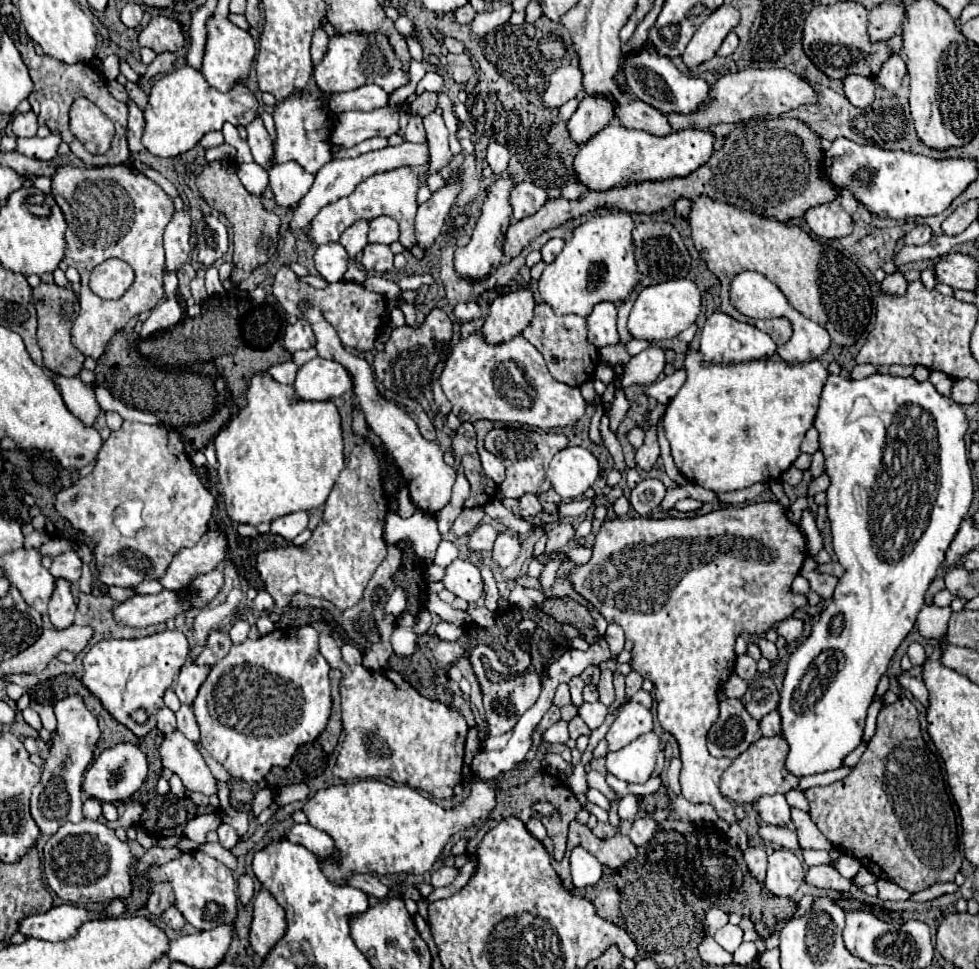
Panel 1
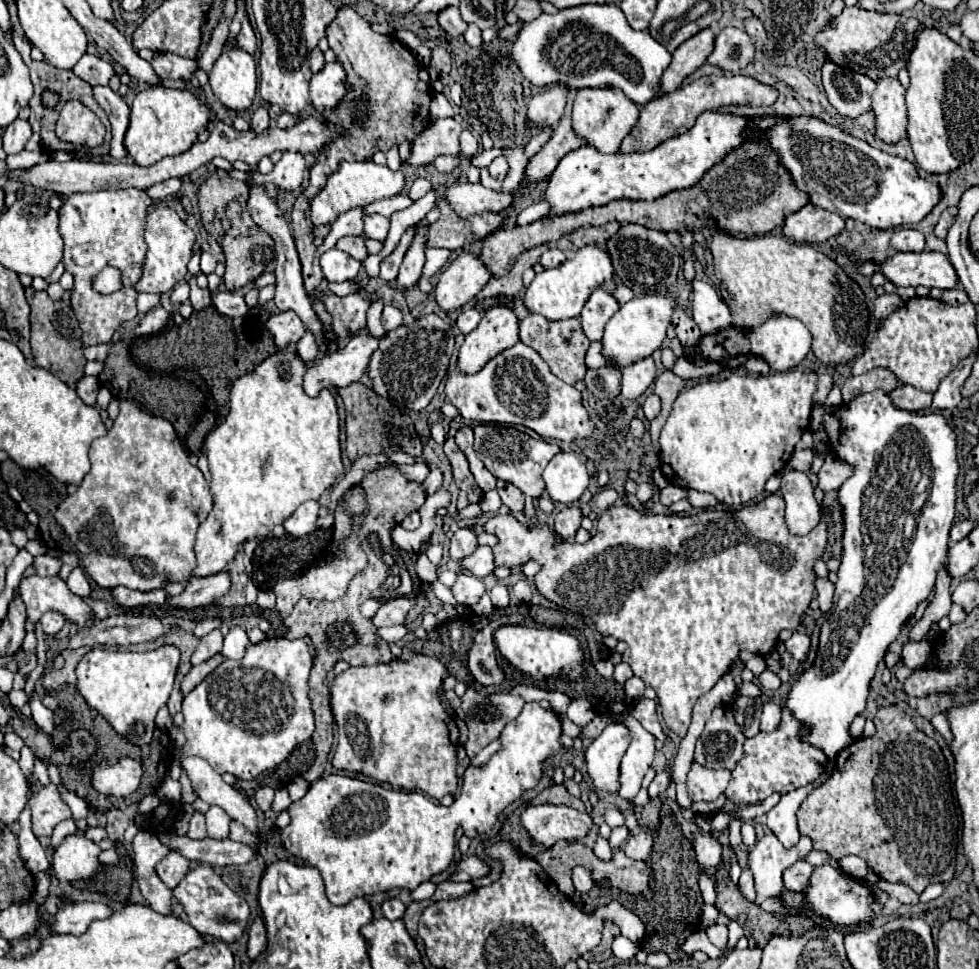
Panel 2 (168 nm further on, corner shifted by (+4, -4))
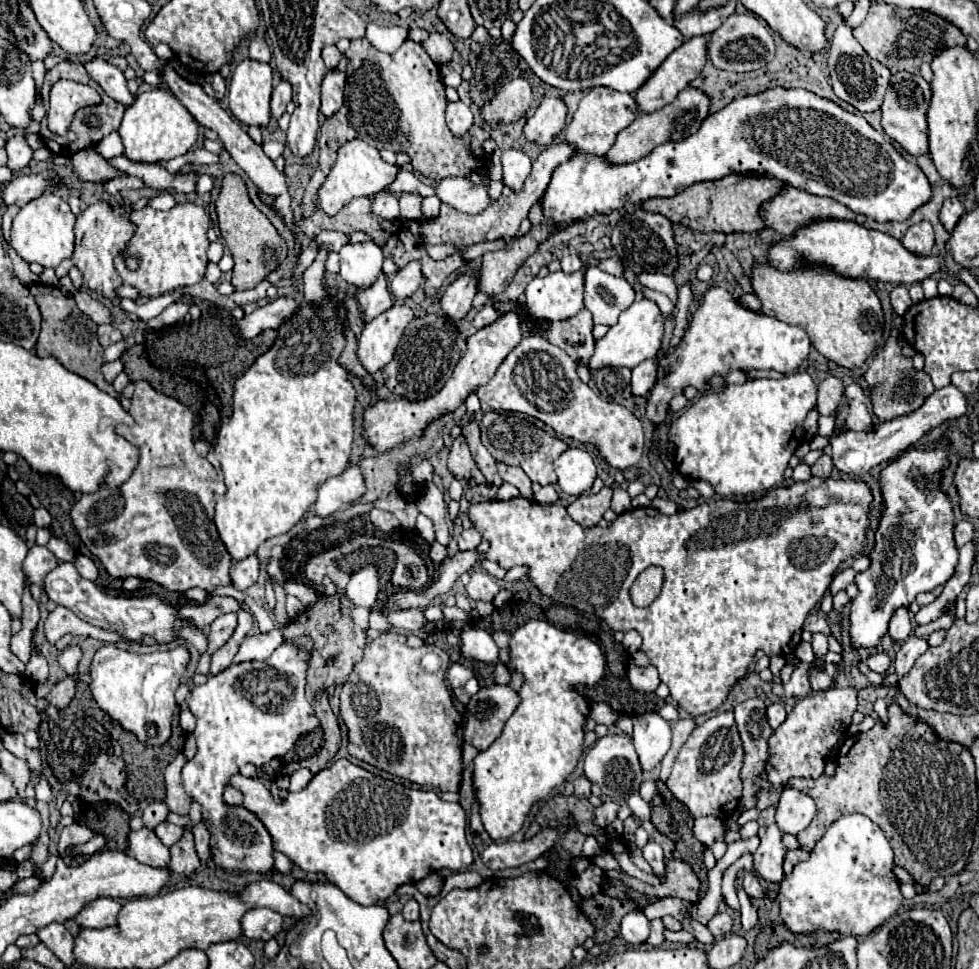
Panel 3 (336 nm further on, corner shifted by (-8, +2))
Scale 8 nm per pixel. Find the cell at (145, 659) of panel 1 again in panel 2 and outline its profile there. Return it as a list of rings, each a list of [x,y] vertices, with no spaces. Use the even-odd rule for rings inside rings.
[[[164,644],[148,652],[120,652],[120,650],[94,648],[76,666],[78,676],[76,688],[84,696],[84,700],[112,724],[112,728],[118,734],[122,734],[136,746],[144,746],[152,738],[156,712],[160,710],[160,706],[168,702],[178,662],[180,662],[180,650],[172,644]],[[136,722],[144,724],[142,736],[130,732]]]

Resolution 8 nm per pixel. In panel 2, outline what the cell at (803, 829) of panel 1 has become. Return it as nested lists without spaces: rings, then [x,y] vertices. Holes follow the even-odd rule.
[[[766,834],[760,838],[750,850],[748,866],[754,874],[756,892],[760,898],[778,898],[784,894],[782,874],[797,861],[803,860],[813,849],[808,836],[801,836],[798,844],[786,849],[774,834]]]

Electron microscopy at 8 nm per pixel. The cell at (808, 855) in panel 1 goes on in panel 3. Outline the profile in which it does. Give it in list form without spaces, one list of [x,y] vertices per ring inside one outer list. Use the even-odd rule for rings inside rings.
[[[784,788],[776,808],[776,824],[782,832],[798,834],[810,824],[814,812],[816,804],[814,800],[810,800],[810,796],[792,788]]]

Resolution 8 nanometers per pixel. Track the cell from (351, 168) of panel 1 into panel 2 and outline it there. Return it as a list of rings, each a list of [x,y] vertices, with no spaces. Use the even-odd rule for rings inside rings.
[[[444,118],[432,122],[426,130],[418,134],[410,148],[410,156],[404,160],[410,166],[426,166],[442,154],[458,154],[458,136],[462,126],[454,118]]]

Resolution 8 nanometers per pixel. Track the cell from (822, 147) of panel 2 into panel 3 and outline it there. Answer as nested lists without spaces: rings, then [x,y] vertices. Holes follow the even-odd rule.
[[[768,88],[764,92],[732,100],[722,110],[710,114],[702,128],[680,140],[656,146],[648,156],[632,164],[606,164],[600,156],[572,156],[560,164],[542,196],[542,214],[554,222],[576,222],[596,214],[612,214],[630,204],[642,204],[650,198],[666,198],[682,192],[696,182],[718,180],[728,174],[766,174],[788,186],[800,188],[816,196],[828,196],[850,208],[854,214],[864,214],[876,222],[908,220],[914,208],[930,200],[930,182],[924,172],[906,160],[892,146],[886,134],[876,132],[860,114],[840,108],[804,88]]]

